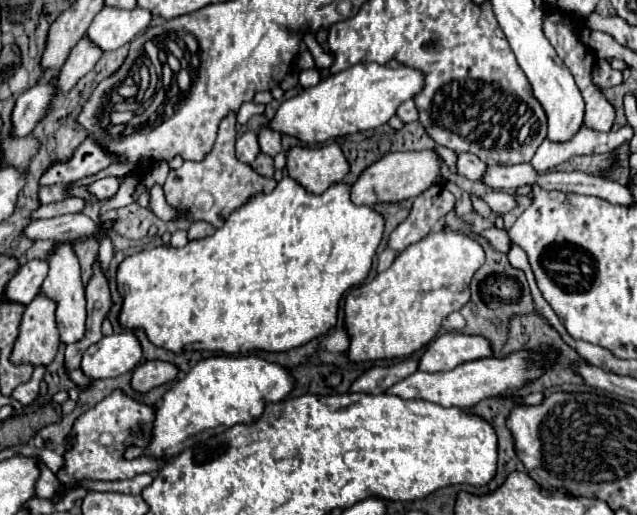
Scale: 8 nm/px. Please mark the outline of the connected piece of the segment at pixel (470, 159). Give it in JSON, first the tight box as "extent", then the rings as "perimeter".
{"extent":[458,153,486,181],"perimeter":[[[458,153],[458,175],[464,175],[470,181],[482,181],[486,173],[486,163],[472,153]]]}

